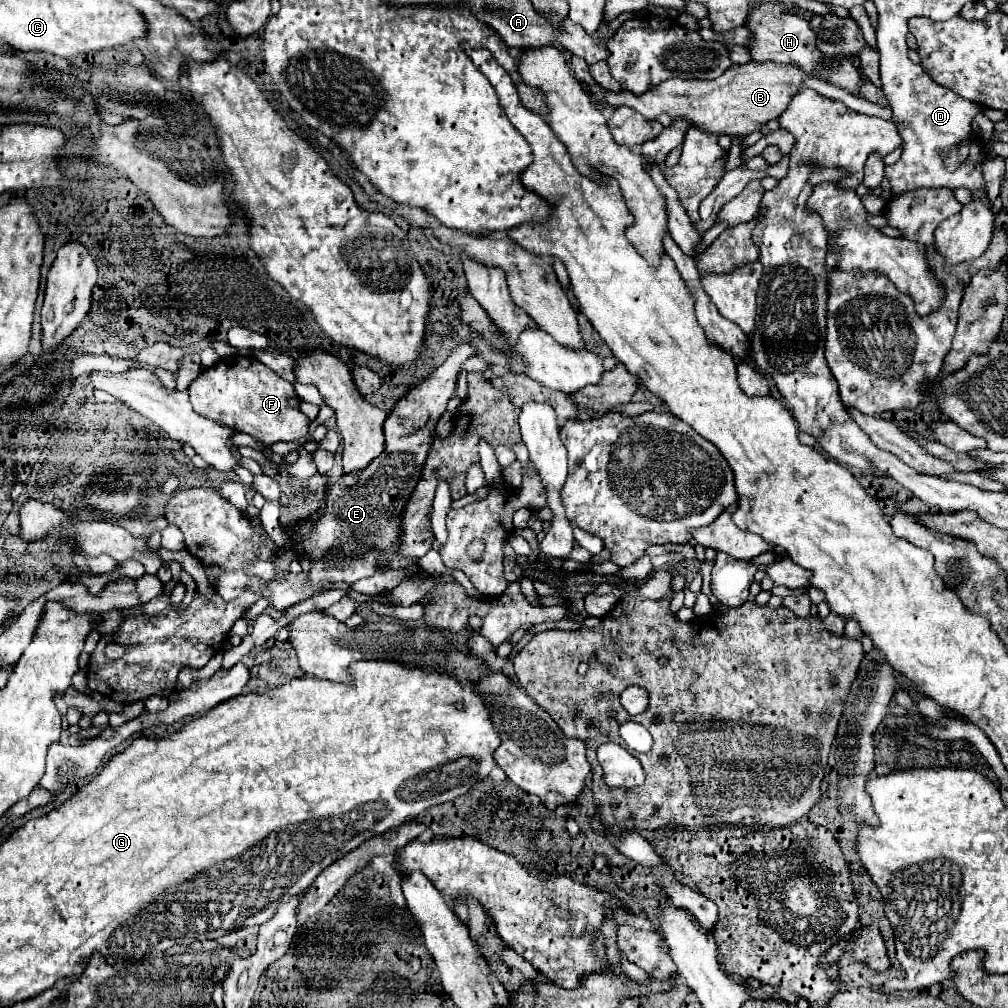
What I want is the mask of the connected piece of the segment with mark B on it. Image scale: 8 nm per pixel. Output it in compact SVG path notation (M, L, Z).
M571 57L571 67L573 73L577 75L579 81L587 83L591 87L591 93L597 97L599 107L603 107L603 101L607 101L611 107L621 107L627 105L635 111L639 111L645 119L657 119L661 111L669 113L671 117L687 117L693 125L697 125L703 131L709 133L725 133L729 137L733 135L749 135L755 131L761 131L769 121L777 119L793 95L799 93L801 85L805 79L815 77L821 79L813 73L801 71L797 65L781 65L773 61L765 63L755 63L749 61L745 65L733 65L729 67L721 77L713 81L701 81L701 79L669 79L659 83L655 89L645 91L643 95L629 95L627 91L619 93L609 93L601 91L601 87L595 85L589 73L589 65L583 59Z

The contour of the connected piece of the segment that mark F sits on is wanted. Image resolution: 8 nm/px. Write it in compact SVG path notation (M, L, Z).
M231 355L219 359L213 367L201 371L189 385L189 395L195 413L265 443L297 441L309 433L311 419L299 411L299 399L293 385L255 357Z

